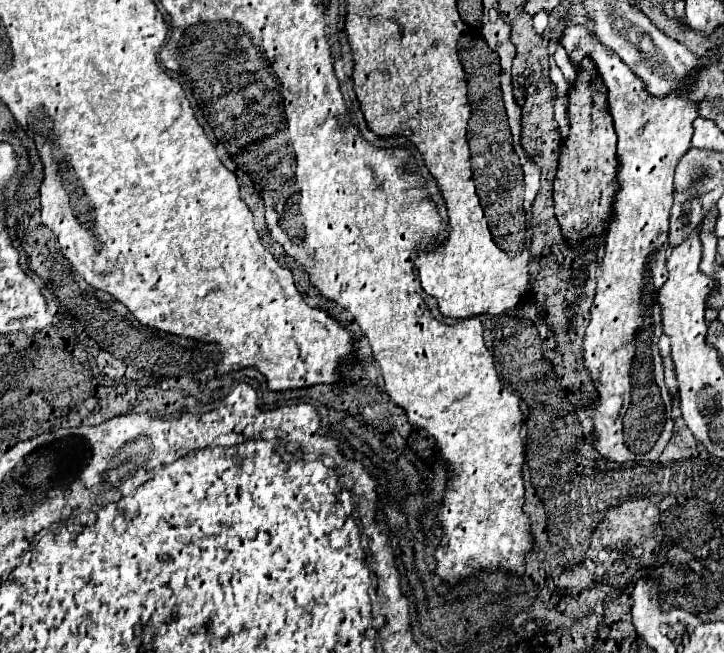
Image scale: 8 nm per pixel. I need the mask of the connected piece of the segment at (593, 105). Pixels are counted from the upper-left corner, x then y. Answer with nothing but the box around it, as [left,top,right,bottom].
[554,58,616,244]

